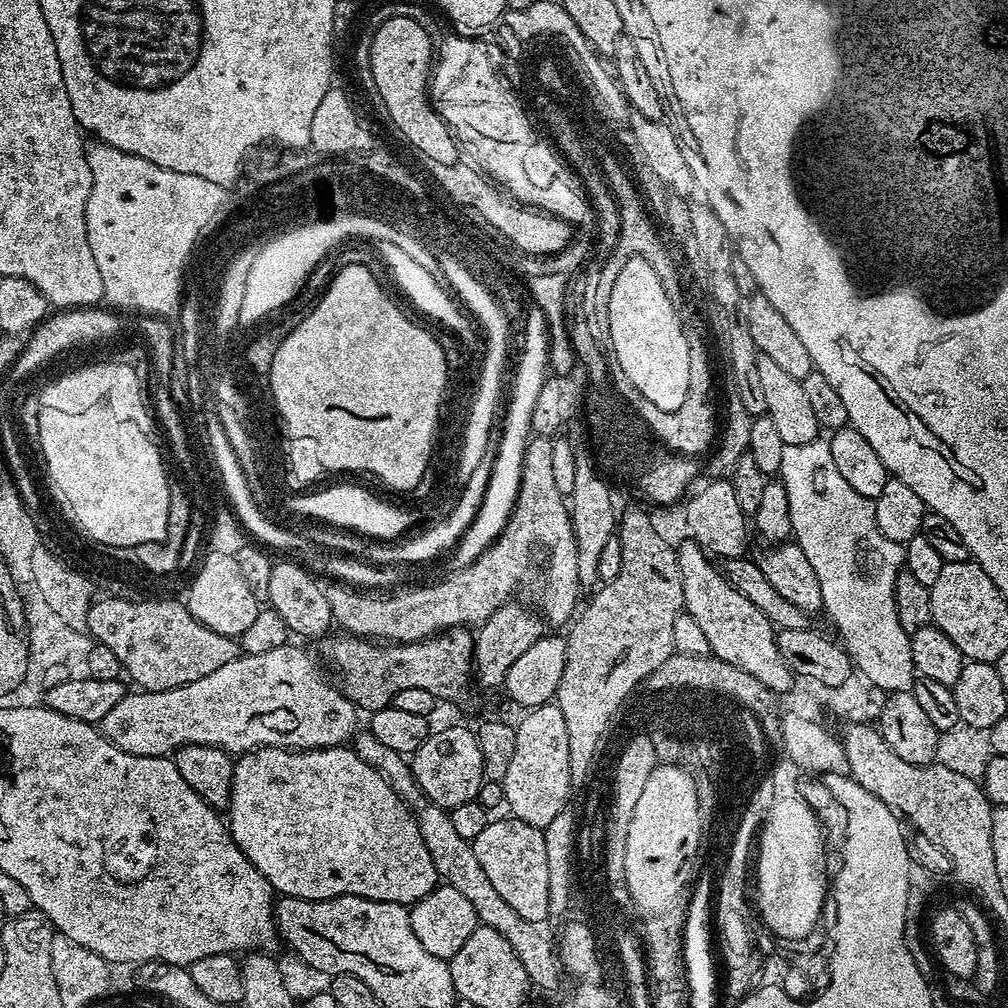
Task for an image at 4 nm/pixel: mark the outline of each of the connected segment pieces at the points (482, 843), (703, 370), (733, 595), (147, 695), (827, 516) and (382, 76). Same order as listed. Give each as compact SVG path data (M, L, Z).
M515 818L507 819L493 819L486 826L486 830L482 830L482 834L478 834L478 838L471 841L471 846L481 867L486 870L486 875L490 878L494 890L498 890L511 909L516 910L523 918L539 925L543 922L542 920L549 919L552 910L550 906L550 866L546 862L544 834L541 829L530 826L526 822Z
M694 331L688 338L688 351L692 354L690 386L686 394L686 402L682 402L678 410L673 412L658 410L658 406L654 406L650 398L646 398L637 390L634 382L620 384L620 387L616 389L617 394L628 403L637 418L652 431L652 435L661 444L664 444L671 452L680 452L683 456L693 458L699 457L699 452L707 453L718 436L716 408L712 405L712 368L708 365L708 348L704 345L704 338L705 335L700 331Z
M688 538L676 548L676 557L678 558L678 570L682 578L682 594L684 595L683 611L689 612L698 622L699 628L706 634L708 651L711 655L717 656L724 662L732 663L734 667L741 668L747 674L754 674L762 686L766 686L773 694L783 694L792 684L794 673L788 667L788 663L782 658L782 654L776 645L777 629L772 627L766 614L746 598L727 578L724 577L723 571L716 568L707 552L696 543L695 540Z
M289 642L278 646L278 650L266 650L266 654L241 654L214 670L214 674L170 690L129 691L122 702L100 720L98 727L114 746L126 750L126 754L139 756L168 756L187 744L205 744L223 748L229 754L243 754L253 748L334 748L351 741L358 728L356 705L333 681L331 684L324 677L319 662L306 649L295 648L294 644Z
M817 438L806 442L802 446L794 446L793 444L784 445L778 476L779 479L784 481L784 485L786 486L786 498L790 498L790 522L792 523L794 543L800 547L802 554L806 554L806 559L810 562L810 566L814 566L814 574L818 574L818 586L822 586L823 611L825 613L828 612L829 618L836 623L836 628L840 631L841 636L839 636L839 639L842 641L844 647L848 649L848 655L852 658L855 670L866 674L871 679L874 689L882 690L884 694L909 691L912 687L912 681L918 675L912 661L912 655L910 654L910 642L912 638L910 633L902 626L902 622L898 622L898 614L894 606L894 582L898 573L904 568L904 545L890 542L890 538L886 538L882 534L882 530L878 530L875 503L866 499L862 494L858 494L858 490L852 489L846 483L846 478L842 478L842 473L838 471L838 466L834 466L834 454L830 454L830 446L827 439Z
M392 17L388 21L382 22L381 25L374 28L370 37L372 40L370 46L370 70L374 74L377 97L379 102L384 103L384 108L388 112L400 108L401 134L421 152L425 161L434 159L435 162L444 164L457 163L461 159L461 145L458 143L452 129L448 127L447 122L432 107L430 88L425 83L426 77L434 68L434 45L431 38L426 34L426 31L422 30L422 26L414 18L408 17Z

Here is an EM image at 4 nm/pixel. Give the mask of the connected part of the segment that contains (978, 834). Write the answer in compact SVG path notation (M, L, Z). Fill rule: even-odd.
M848 722L844 726L843 763L848 764L847 771L858 782L858 786L870 790L870 794L874 794L874 798L881 800L891 812L896 813L911 831L924 832L928 840L936 840L936 844L940 844L940 848L944 848L944 852L948 852L948 856L956 860L956 868L960 868L960 876L968 880L968 885L976 884L975 895L989 913L996 908L996 904L1004 904L1004 900L1000 900L1000 892L1003 890L1003 883L999 881L1000 867L994 862L994 805L983 787L975 779L955 773L937 762L925 765L905 762L903 758L898 758L898 754L894 754L894 750L890 750L890 746L886 746L882 734L871 723Z

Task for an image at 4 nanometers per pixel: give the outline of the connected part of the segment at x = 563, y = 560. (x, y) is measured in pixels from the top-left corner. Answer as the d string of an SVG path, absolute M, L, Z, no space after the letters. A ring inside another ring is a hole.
M533 435L529 439L522 458L522 478L514 510L506 522L506 526L498 534L498 538L485 550L473 564L465 568L457 568L445 580L437 584L424 584L421 588L400 588L397 592L389 590L365 590L345 582L332 582L323 585L326 602L330 606L330 614L337 625L341 624L347 633L361 638L375 638L380 642L415 642L427 640L443 633L445 630L461 626L479 626L483 624L494 610L509 601L512 591L523 584L536 584L540 580L540 564L536 559L540 556L540 548L544 548L544 608L542 616L549 625L567 625L577 611L576 599L582 595L578 582L578 554L574 542L572 518L566 496L559 492L553 475L553 441L546 436Z

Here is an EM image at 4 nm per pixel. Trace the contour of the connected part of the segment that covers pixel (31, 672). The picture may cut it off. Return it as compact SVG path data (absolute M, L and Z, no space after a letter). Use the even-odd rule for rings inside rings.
M24 612L28 632L27 670L18 687L10 691L10 702L27 704L29 708L37 707L45 691L44 673L55 664L65 664L70 672L70 679L76 681L91 679L88 657L93 640L87 631L79 631L52 616L32 616L32 612Z

